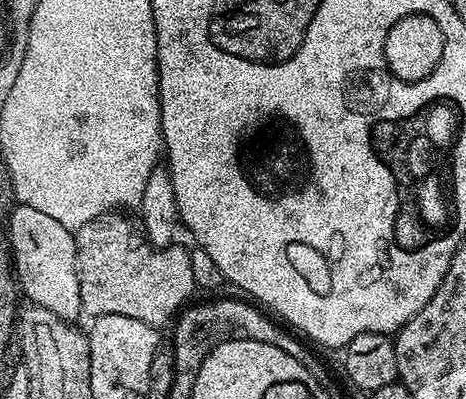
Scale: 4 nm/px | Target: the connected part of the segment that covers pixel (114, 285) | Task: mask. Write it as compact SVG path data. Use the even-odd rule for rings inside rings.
M123 212L102 214L100 218L89 220L89 224L74 231L75 247L77 248L75 267L79 269L83 314L86 317L89 316L88 319L91 320L110 314L129 316L133 320L141 320L145 324L159 328L171 313L174 315L176 311L186 307L192 301L191 293L196 293L191 250L188 247L179 246L180 244L172 244L162 248L152 246L147 241L142 229L136 223L134 226L125 215L126 213Z

